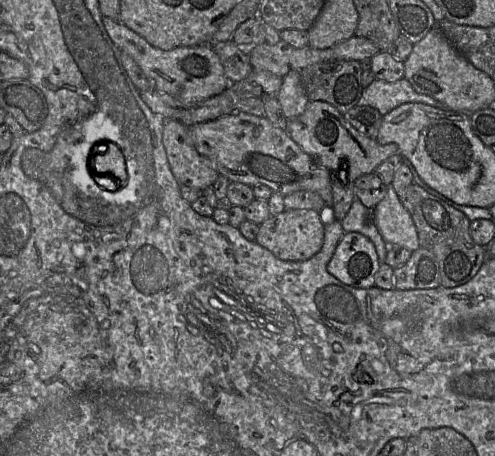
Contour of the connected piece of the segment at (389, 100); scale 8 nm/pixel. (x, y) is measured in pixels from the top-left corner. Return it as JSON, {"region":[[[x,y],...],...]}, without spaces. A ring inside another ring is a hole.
{"region":[[[405,78],[395,82],[375,79],[363,89],[357,106],[370,106],[385,115],[405,103],[423,103],[444,108],[444,105],[434,98],[416,92]]]}

